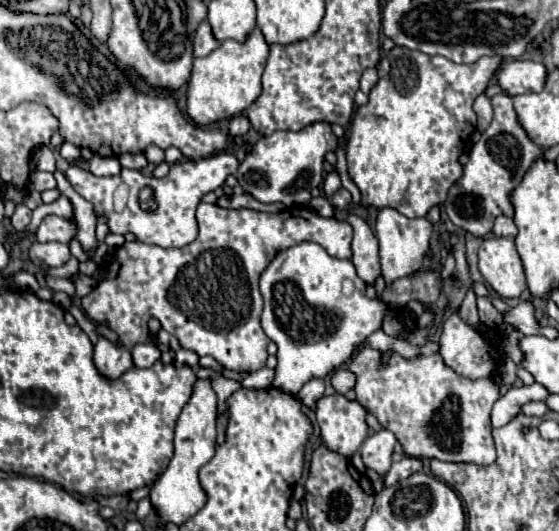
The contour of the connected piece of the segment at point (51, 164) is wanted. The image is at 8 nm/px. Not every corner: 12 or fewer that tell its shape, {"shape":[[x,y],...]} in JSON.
{"shape":[[48,146],[34,152],[34,168],[56,170],[54,152]]}

